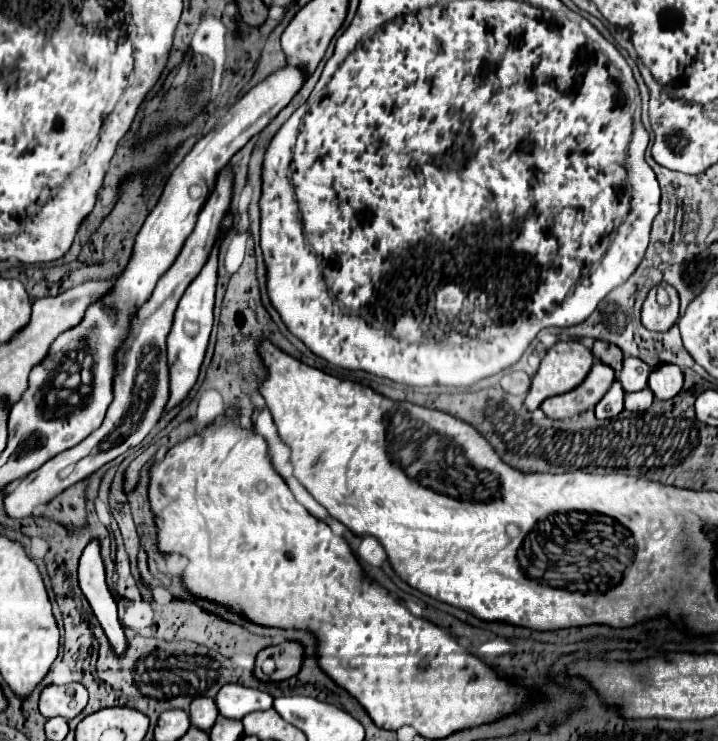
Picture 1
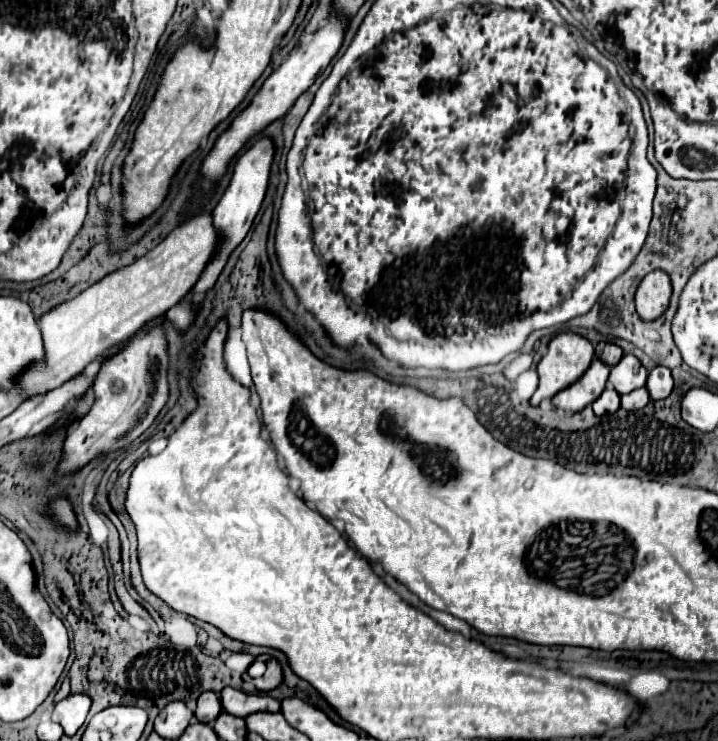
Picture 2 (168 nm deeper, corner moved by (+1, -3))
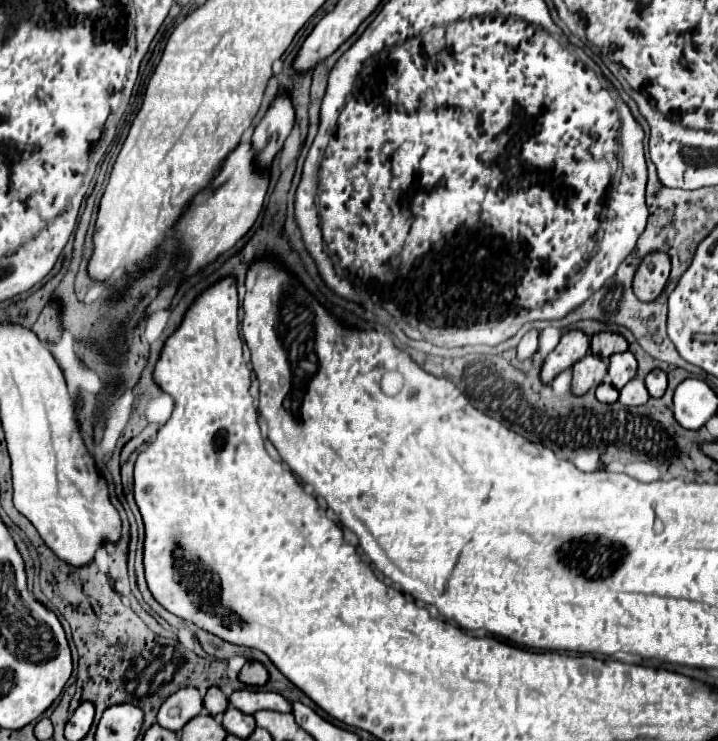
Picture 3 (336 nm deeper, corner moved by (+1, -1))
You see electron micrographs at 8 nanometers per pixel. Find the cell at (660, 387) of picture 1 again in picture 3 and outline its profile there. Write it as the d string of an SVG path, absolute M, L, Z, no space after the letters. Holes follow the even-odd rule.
M653 369L647 377L645 377L645 385L651 397L661 397L667 389L667 373L661 369Z

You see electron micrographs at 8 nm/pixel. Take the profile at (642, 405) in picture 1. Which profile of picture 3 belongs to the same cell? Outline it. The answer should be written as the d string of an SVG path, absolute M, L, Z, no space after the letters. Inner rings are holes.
M633 379L629 381L621 391L619 391L619 401L623 405L643 405L645 401L649 399L649 393L647 393L647 387L643 381L639 379Z

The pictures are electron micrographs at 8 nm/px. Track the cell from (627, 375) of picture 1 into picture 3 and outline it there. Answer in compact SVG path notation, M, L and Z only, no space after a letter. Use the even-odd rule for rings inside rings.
M631 351L609 357L607 381L615 389L623 389L631 379L635 379L635 375L637 375L637 359L633 357Z

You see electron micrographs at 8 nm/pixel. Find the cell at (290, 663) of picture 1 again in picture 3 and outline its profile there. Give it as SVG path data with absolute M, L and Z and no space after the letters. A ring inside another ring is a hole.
M247 661L245 667L239 673L239 679L245 685L257 685L257 687L261 687L261 685L267 683L269 673L267 673L267 669L265 669L263 663L259 663L259 661Z

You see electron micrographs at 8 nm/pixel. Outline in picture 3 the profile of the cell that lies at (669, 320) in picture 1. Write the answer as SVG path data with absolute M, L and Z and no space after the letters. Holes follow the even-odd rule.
M649 253L645 261L641 261L635 279L633 279L633 293L639 301L651 303L655 301L663 287L667 285L671 271L671 261L667 253Z

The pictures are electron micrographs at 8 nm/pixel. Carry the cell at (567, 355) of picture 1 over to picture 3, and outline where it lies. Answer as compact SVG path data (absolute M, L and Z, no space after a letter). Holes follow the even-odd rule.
M571 329L567 333L563 333L559 345L543 361L543 369L541 369L541 375L539 375L541 381L547 385L559 373L569 369L577 361L581 361L587 355L589 345L591 345L591 339L579 329Z

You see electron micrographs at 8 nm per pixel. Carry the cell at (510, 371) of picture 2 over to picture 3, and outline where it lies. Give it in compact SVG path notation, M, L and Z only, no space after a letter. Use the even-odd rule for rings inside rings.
M531 329L531 331L521 339L521 343L517 345L517 359L519 359L519 361L525 361L525 359L533 357L533 353L537 351L537 337L539 337L539 333L537 333L535 329Z

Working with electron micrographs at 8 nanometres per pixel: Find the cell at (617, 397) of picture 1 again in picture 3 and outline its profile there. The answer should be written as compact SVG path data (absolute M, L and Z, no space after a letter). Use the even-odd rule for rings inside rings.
M601 383L601 385L597 387L597 399L599 399L601 403L615 403L617 397L619 397L619 391L613 389L613 385Z

